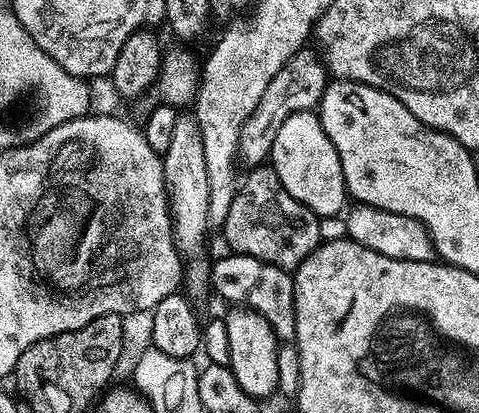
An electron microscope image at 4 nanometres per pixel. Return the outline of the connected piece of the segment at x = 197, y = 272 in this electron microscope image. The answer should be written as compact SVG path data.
M177 116L170 147L162 155L164 163L164 190L168 196L168 214L172 216L172 238L182 258L184 280L182 289L193 302L199 303L210 293L212 261L204 250L210 226L210 179L206 167L204 135L195 116Z

